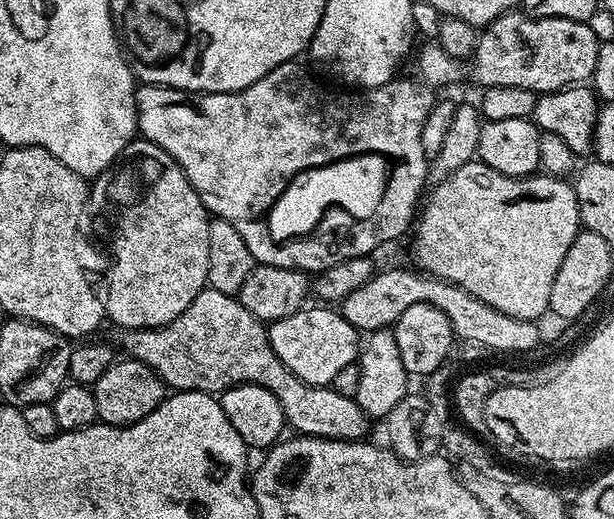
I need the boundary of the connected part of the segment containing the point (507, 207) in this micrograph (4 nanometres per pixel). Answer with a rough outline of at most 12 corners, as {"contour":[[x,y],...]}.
{"contour":[[464,163],[416,221],[415,262],[547,316],[582,225],[573,184]]}

